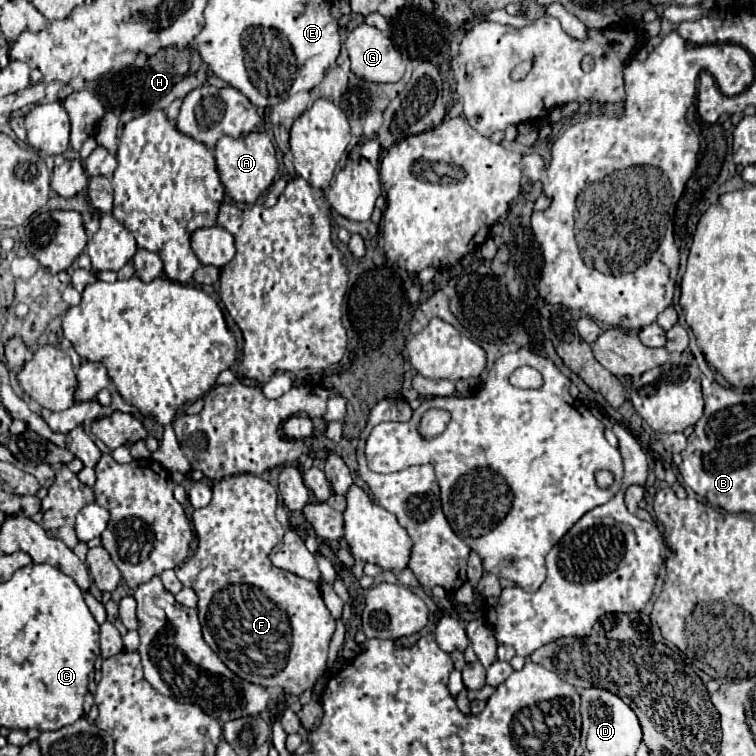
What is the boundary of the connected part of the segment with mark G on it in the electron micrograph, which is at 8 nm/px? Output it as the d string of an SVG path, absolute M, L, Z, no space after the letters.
M369 25L355 27L345 39L351 71L361 79L375 83L393 83L405 75L405 63L379 29Z

